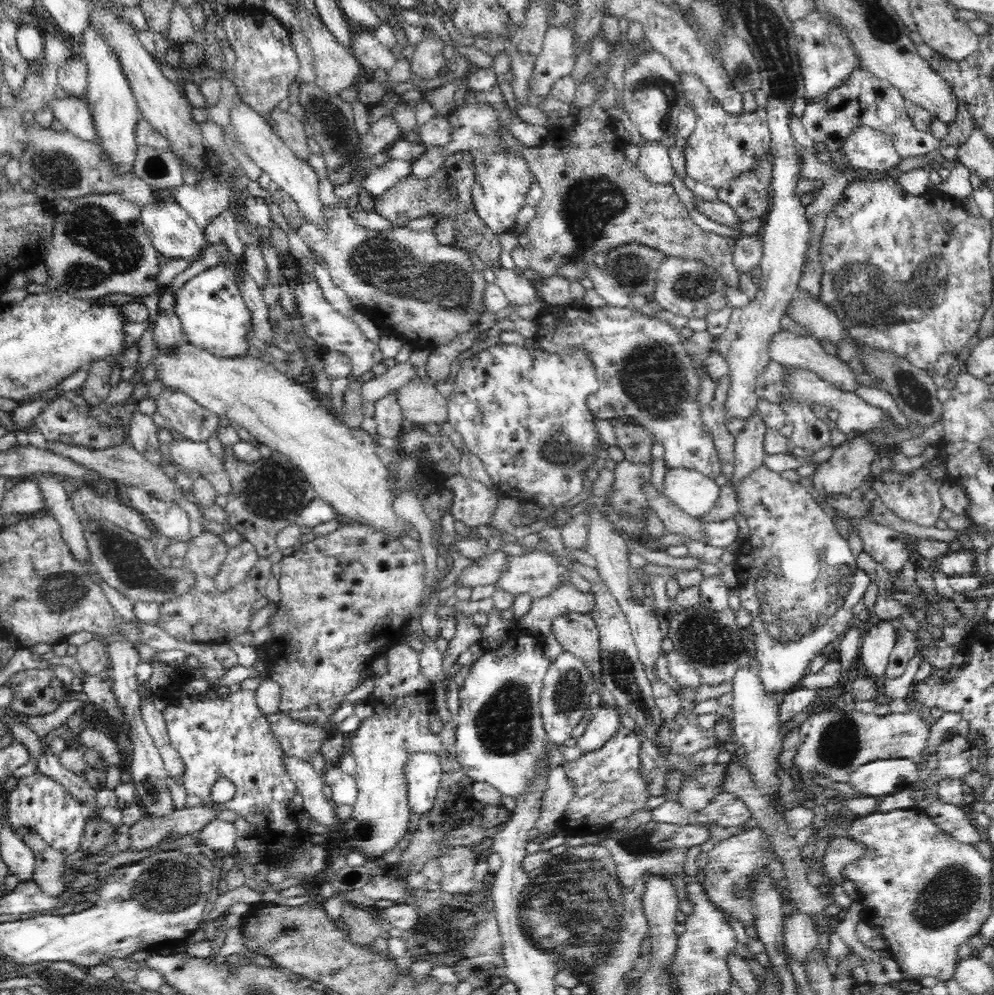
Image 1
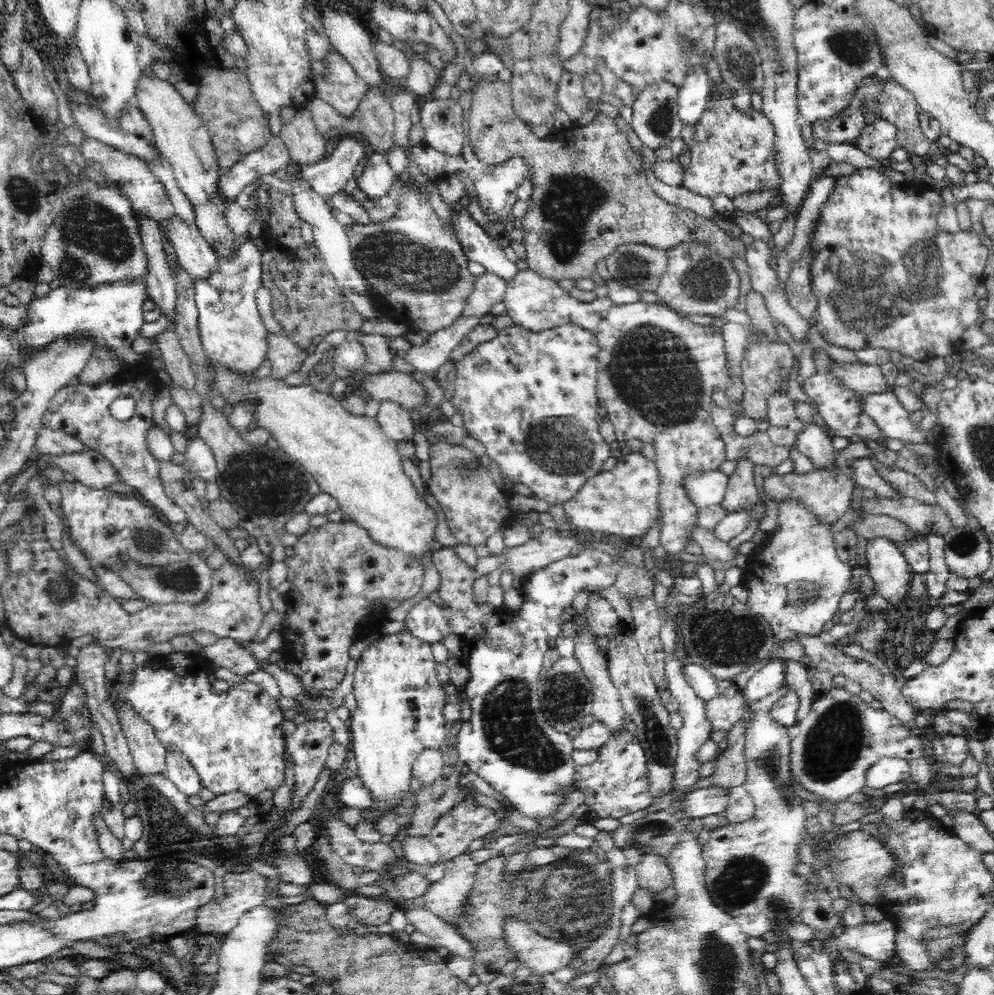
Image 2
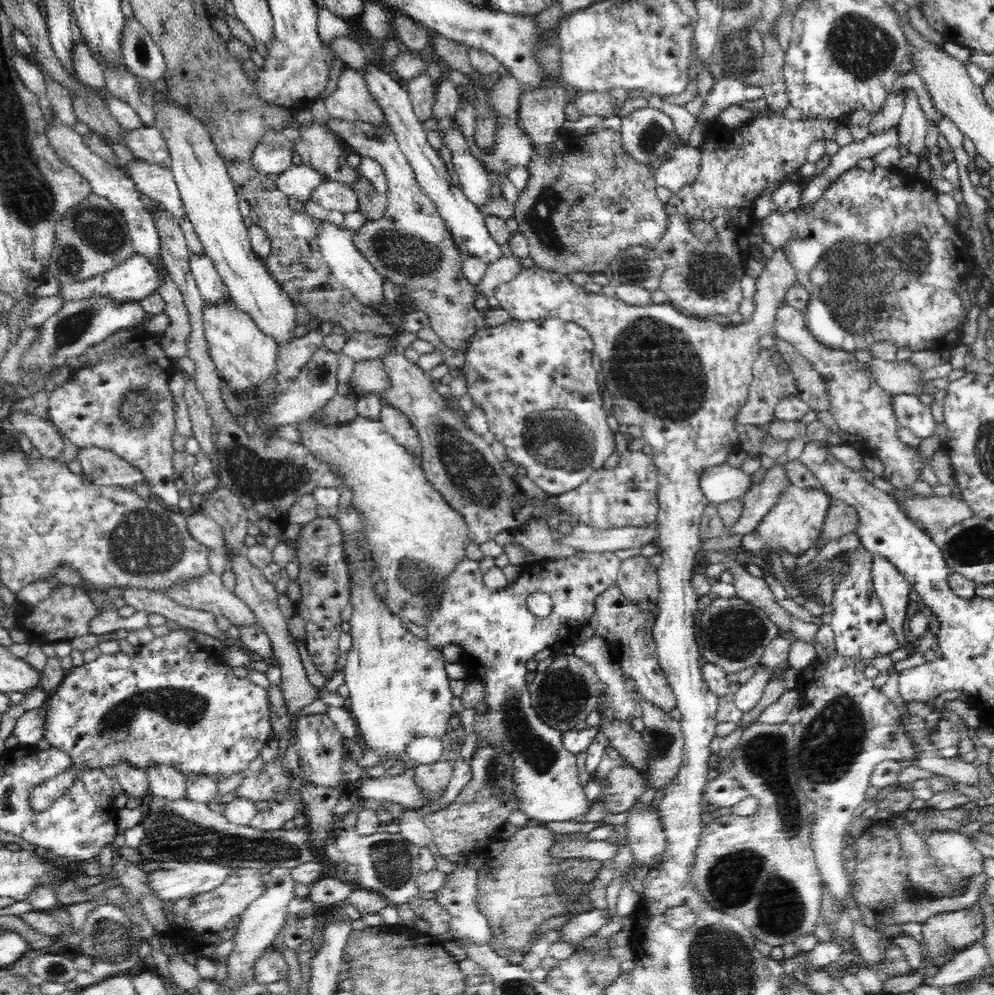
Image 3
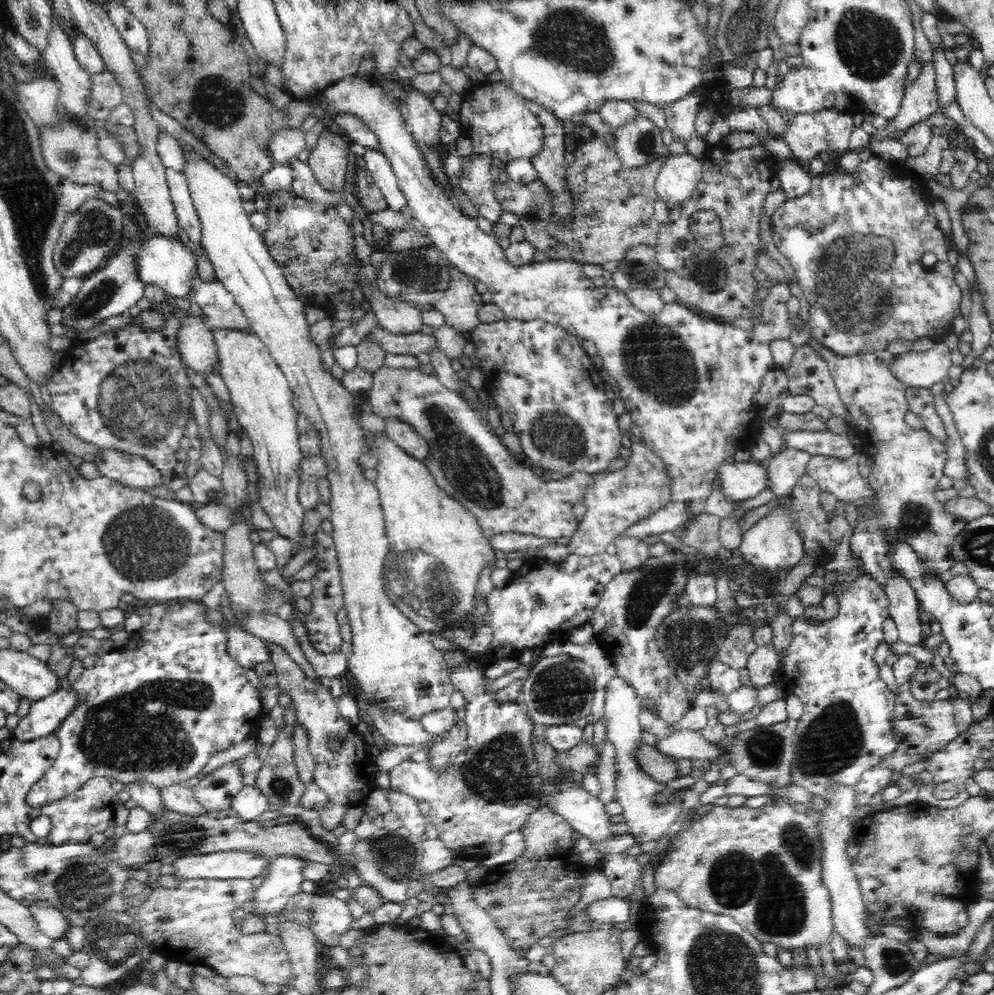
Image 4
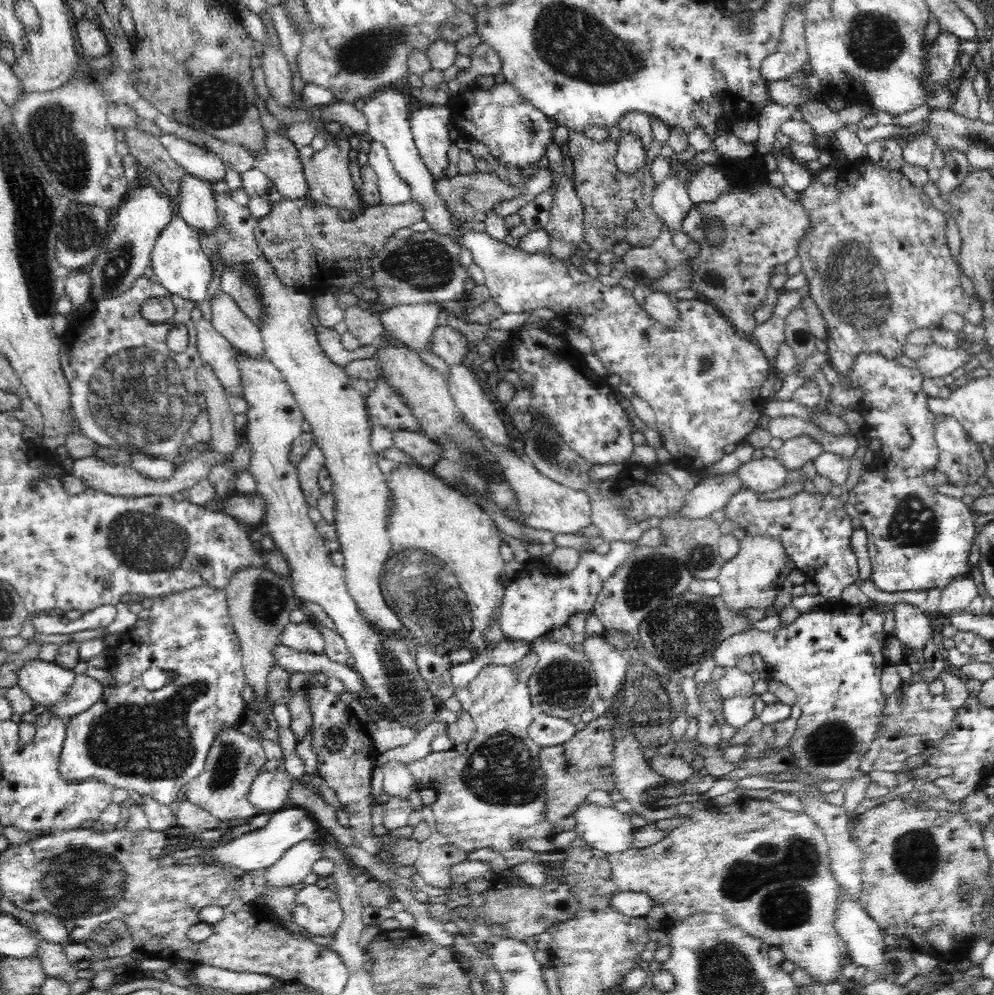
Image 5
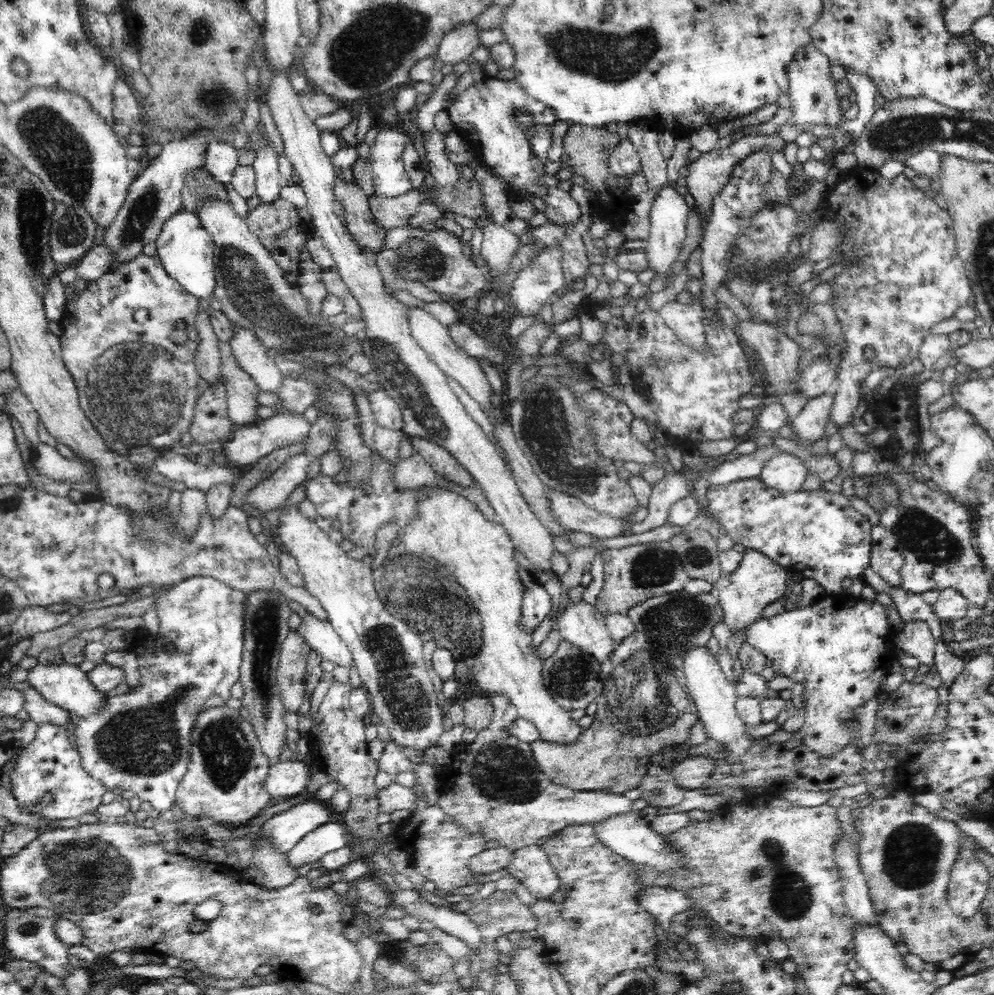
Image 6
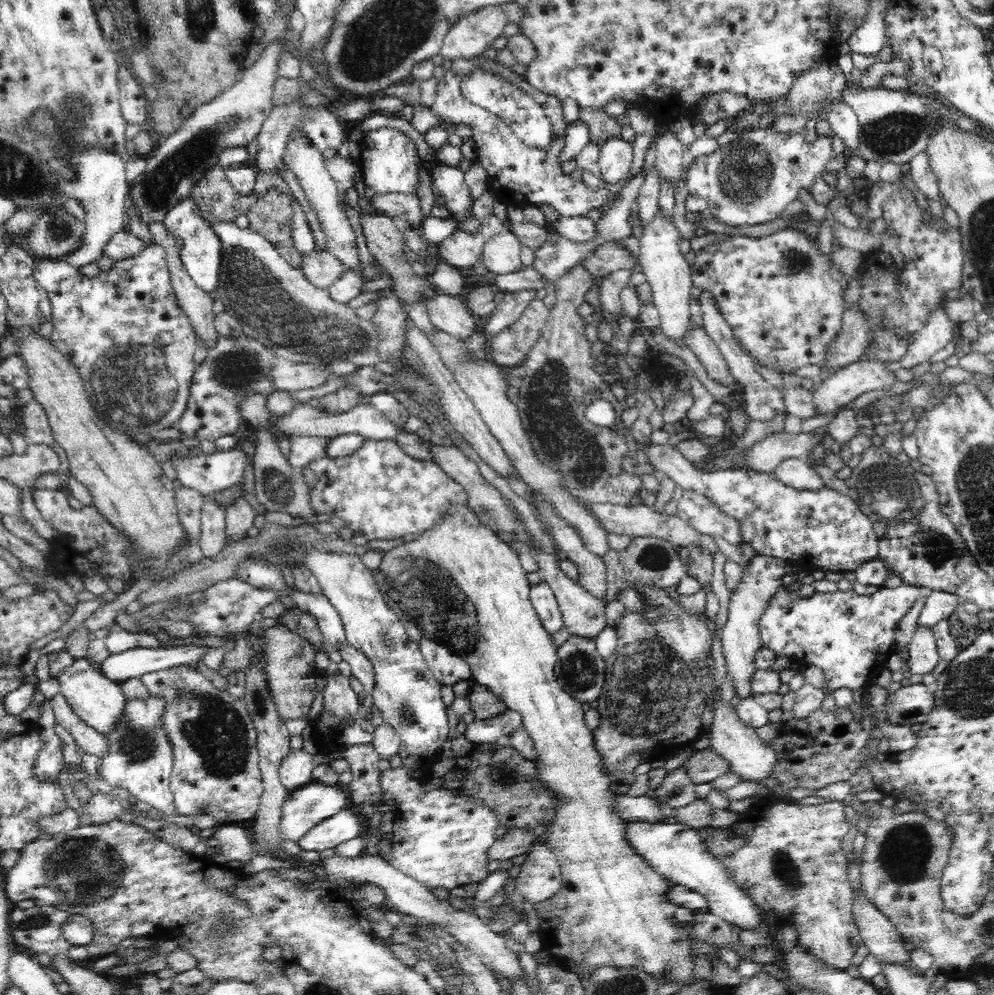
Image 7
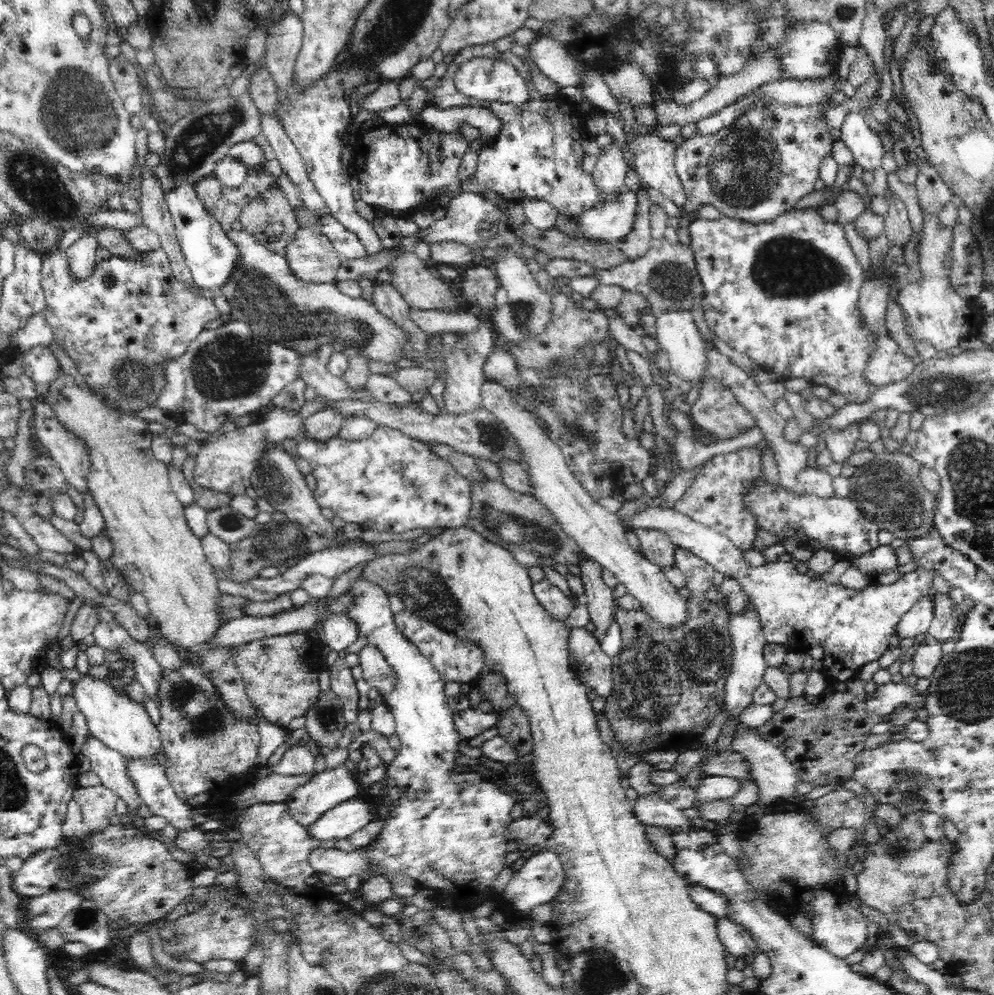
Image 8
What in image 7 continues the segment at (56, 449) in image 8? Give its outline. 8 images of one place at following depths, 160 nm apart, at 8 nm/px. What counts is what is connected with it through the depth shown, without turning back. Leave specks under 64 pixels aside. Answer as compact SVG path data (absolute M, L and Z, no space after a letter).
M30 400L20 410L22 422L24 422L23 436L28 445L46 445L52 447L55 443L52 430L49 428L49 419L45 411L36 400Z

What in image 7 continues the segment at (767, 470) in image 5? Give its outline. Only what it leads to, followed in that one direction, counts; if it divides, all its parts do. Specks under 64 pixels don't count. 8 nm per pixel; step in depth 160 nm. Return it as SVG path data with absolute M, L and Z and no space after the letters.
M788 458L782 460L776 468L777 479L796 490L814 490L825 488L825 482L807 460Z

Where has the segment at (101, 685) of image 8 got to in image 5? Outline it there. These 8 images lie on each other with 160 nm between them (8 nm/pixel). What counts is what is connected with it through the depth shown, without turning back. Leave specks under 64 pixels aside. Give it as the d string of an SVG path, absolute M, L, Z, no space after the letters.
M30 660L18 670L17 686L24 690L36 704L54 706L64 696L76 678L73 669L66 669L55 662Z

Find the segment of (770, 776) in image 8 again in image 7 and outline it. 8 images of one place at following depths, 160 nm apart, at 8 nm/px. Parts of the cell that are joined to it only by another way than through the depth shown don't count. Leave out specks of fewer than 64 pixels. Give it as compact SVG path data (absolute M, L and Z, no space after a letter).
M721 690L719 691L718 697L713 702L715 704L715 715L713 721L708 730L705 730L706 734L709 737L709 748L712 749L718 755L724 757L730 765L730 770L739 774L744 780L760 780L762 777L769 776L769 772L775 765L776 761L776 751L772 747L769 747L760 739L757 733L757 729L754 727L744 724L737 715L737 711L734 711L734 708L731 707L730 702L724 704L719 698L721 697Z

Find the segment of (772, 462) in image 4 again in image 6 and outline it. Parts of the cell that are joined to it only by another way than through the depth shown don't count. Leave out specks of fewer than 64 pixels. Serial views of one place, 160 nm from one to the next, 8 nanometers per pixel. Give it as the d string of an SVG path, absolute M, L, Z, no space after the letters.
M832 389L818 398L808 399L806 406L790 425L803 442L814 444L822 438L824 428L830 419L834 398L835 392Z

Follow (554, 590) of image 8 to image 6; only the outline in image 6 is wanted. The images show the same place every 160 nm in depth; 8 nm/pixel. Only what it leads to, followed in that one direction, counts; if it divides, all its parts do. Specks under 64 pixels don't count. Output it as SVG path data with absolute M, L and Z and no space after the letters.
M526 583L526 594L521 596L521 616L518 618L518 629L525 634L533 631L543 622L552 610L550 594L540 583Z

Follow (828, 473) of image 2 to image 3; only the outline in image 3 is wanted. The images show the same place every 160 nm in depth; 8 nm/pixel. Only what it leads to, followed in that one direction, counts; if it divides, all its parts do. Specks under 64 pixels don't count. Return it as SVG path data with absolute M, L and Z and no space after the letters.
M788 486L784 494L776 500L776 504L766 513L766 516L758 523L753 533L745 534L741 547L744 552L751 555L766 556L768 550L786 550L790 554L799 557L812 546L820 536L824 517L832 498L820 489L800 489L796 486Z

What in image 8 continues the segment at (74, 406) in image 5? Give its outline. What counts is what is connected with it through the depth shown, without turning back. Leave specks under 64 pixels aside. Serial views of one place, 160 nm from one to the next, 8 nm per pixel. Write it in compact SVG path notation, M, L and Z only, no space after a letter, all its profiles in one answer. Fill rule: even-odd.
M162 247L148 251L144 256L114 255L96 262L94 272L84 280L79 280L71 272L68 263L66 253L58 249L44 256L40 282L45 292L47 308L42 314L53 329L58 345L77 363L80 380L88 385L86 390L110 411L120 416L140 419L144 412L152 412L152 408L156 408L156 398L166 384L162 366L186 354L200 332L205 330L204 327L221 315L220 310L212 299L194 293L174 277L166 251ZM107 274L115 278L111 285L103 283L103 277Z

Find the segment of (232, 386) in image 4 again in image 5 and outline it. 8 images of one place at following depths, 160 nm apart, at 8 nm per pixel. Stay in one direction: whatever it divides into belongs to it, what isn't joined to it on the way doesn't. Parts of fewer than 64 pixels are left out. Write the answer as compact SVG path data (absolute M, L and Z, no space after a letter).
M237 350L235 356L242 374L244 398L250 404L246 412L246 440L250 442L248 446L252 458L247 470L254 476L255 492L264 502L262 521L266 522L268 534L274 538L275 550L280 551L290 565L295 595L300 601L320 604L324 613L334 621L337 633L344 638L347 650L354 658L353 669L360 675L365 693L378 700L386 712L391 712L394 722L421 731L435 721L441 704L429 694L405 642L401 638L388 639L383 634L377 634L362 619L345 586L344 567L332 563L332 552L316 529L316 523L308 517L309 504L301 490L299 470L290 459L291 444L303 432L300 426L305 421L304 414L284 376L266 356L249 356Z

